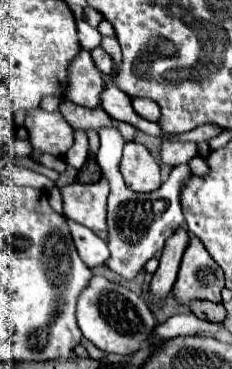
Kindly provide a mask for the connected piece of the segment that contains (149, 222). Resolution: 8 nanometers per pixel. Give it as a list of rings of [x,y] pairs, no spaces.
[[[102,128],[100,132],[100,150],[98,150],[98,166],[102,168],[102,174],[106,176],[110,184],[110,196],[108,196],[108,248],[110,258],[106,266],[114,272],[118,272],[122,278],[130,280],[134,278],[144,264],[164,248],[166,240],[184,224],[184,214],[180,206],[180,190],[192,178],[192,170],[188,164],[176,166],[170,174],[170,178],[154,192],[138,194],[128,190],[124,184],[124,178],[118,170],[120,158],[122,158],[122,146],[124,138],[116,128]]]

